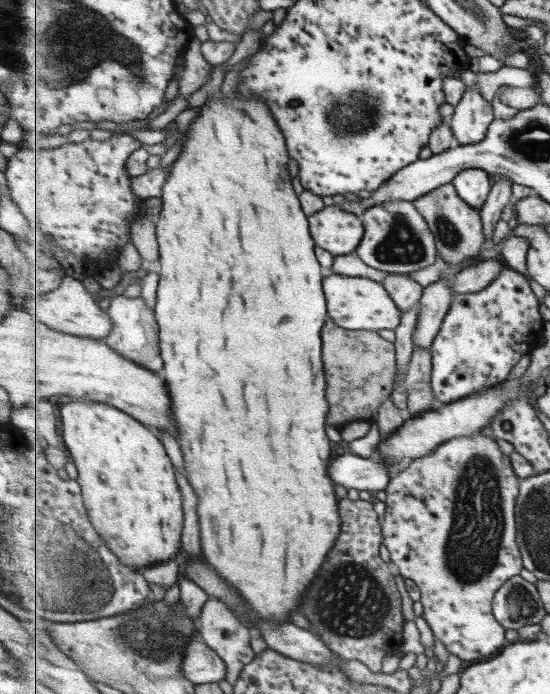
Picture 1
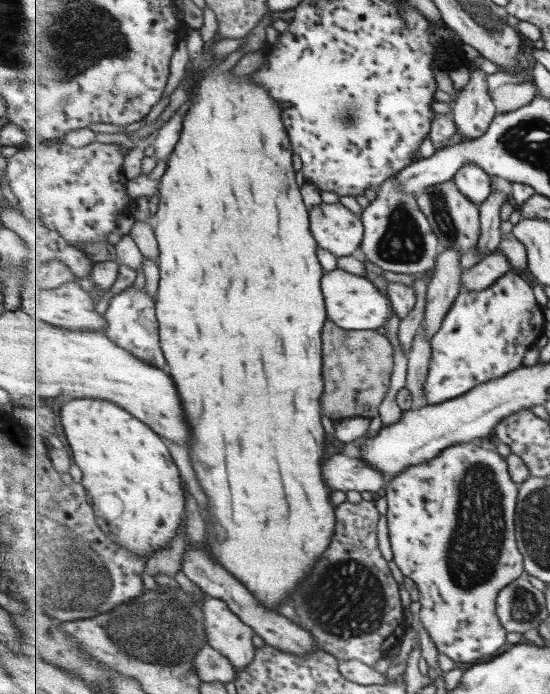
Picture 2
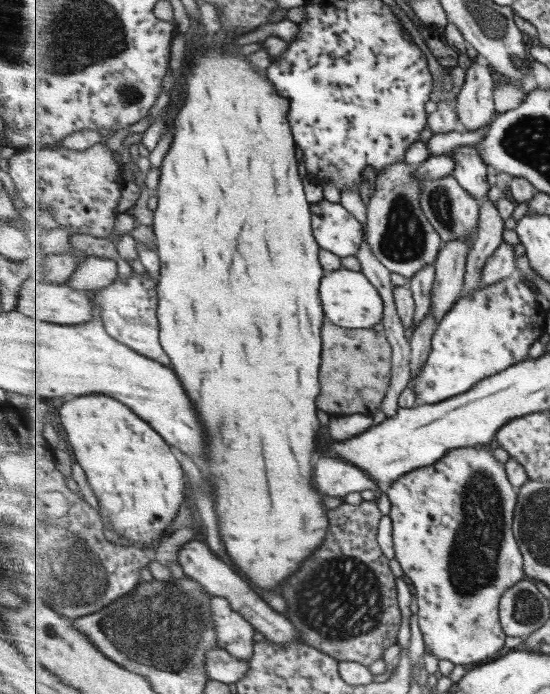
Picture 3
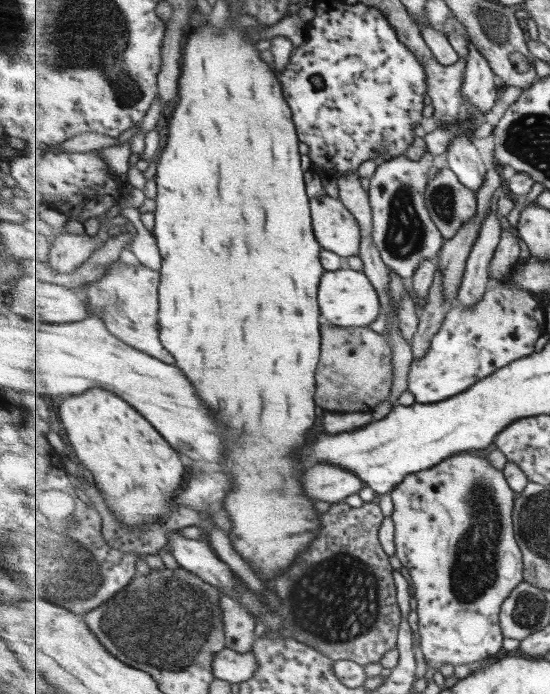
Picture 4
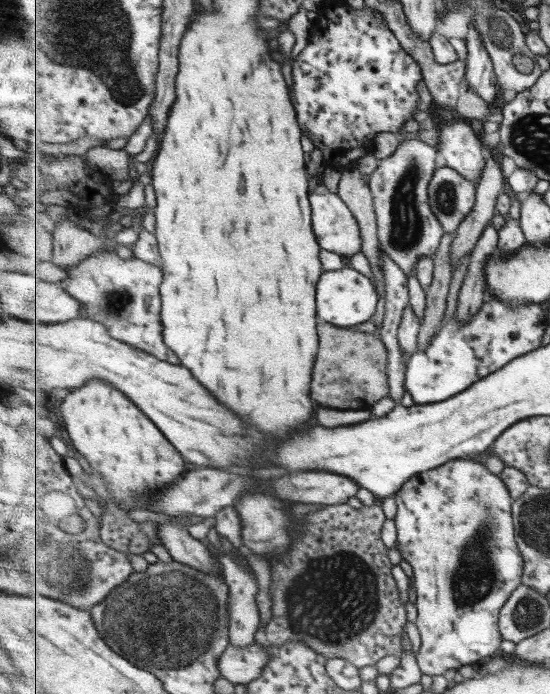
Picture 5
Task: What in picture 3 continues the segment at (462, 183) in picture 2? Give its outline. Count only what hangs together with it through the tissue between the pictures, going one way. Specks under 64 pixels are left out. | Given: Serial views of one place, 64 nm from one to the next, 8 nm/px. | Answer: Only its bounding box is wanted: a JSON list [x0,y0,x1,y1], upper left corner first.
[453,145,495,200]

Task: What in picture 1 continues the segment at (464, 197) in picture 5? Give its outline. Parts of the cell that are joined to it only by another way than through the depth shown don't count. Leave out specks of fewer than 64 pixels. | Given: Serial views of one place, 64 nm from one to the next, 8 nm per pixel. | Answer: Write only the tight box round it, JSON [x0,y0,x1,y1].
[413,182,485,268]

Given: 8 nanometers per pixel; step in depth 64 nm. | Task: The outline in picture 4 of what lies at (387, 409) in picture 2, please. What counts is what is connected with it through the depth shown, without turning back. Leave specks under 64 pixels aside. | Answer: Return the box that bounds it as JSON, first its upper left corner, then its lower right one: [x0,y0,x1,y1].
[337,173,415,409]

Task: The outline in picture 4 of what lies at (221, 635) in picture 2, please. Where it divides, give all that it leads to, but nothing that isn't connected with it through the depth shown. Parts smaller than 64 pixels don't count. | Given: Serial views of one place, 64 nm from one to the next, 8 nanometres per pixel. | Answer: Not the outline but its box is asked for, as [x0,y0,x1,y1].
[220,596,257,654]

